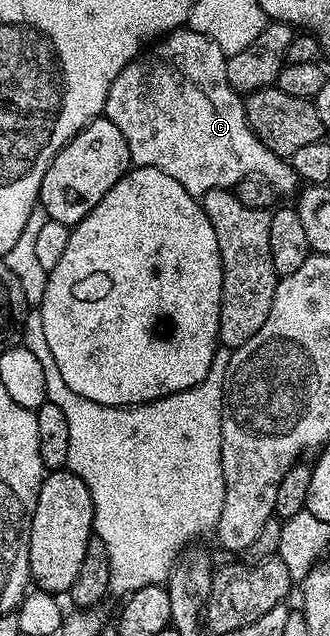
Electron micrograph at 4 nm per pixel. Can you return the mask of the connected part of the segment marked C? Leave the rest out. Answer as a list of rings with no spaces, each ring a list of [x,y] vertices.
[[[170,32],[150,43],[111,82],[104,119],[119,126],[123,138],[127,138],[129,159],[136,167],[158,168],[163,174],[171,174],[192,196],[200,198],[212,188],[232,189],[244,176],[262,176],[279,194],[296,193],[299,181],[292,163],[276,156],[251,130],[242,97],[227,82],[226,59],[225,52],[203,34]]]

